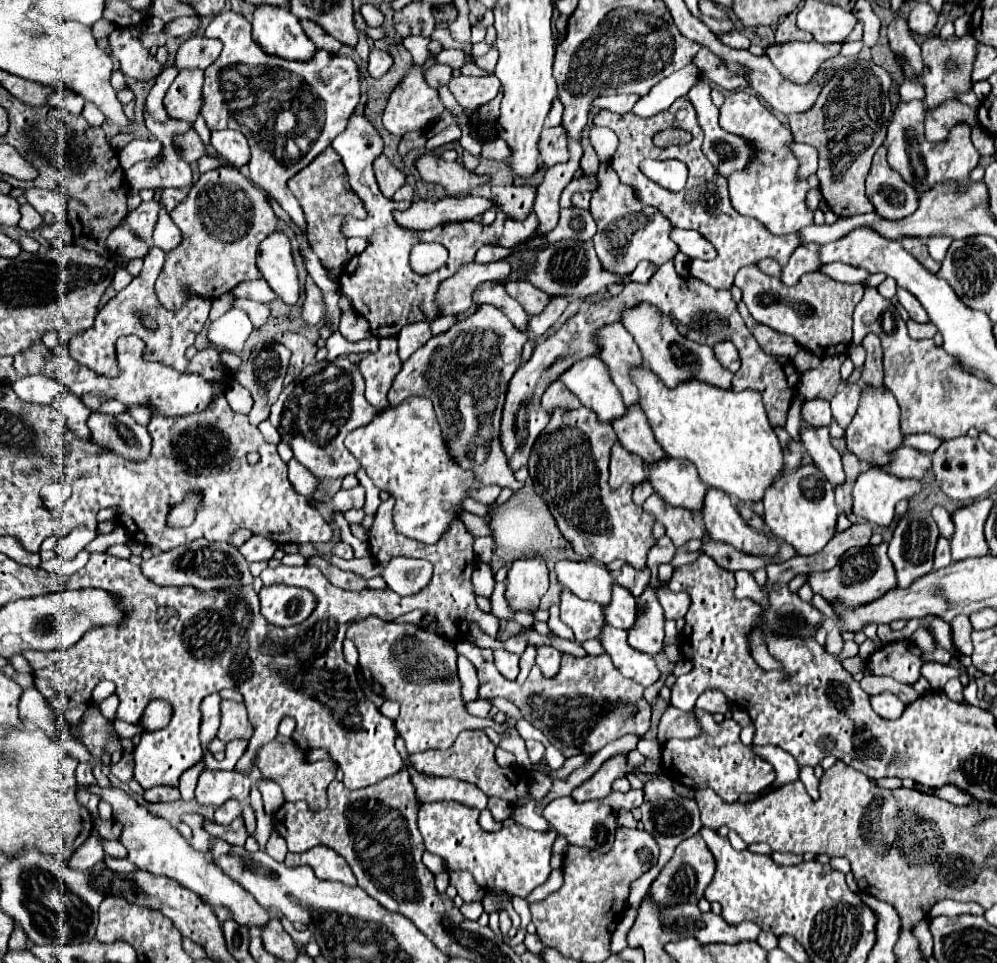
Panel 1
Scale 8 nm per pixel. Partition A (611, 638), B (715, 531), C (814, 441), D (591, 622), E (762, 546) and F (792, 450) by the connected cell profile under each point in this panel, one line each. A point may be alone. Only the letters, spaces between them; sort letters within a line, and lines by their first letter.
A
B E
C
D
F

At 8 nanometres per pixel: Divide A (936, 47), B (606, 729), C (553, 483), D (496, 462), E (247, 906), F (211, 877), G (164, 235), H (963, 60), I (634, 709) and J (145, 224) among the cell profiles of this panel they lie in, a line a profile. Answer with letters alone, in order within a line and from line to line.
A H
B I
C
D
E F
G
J

